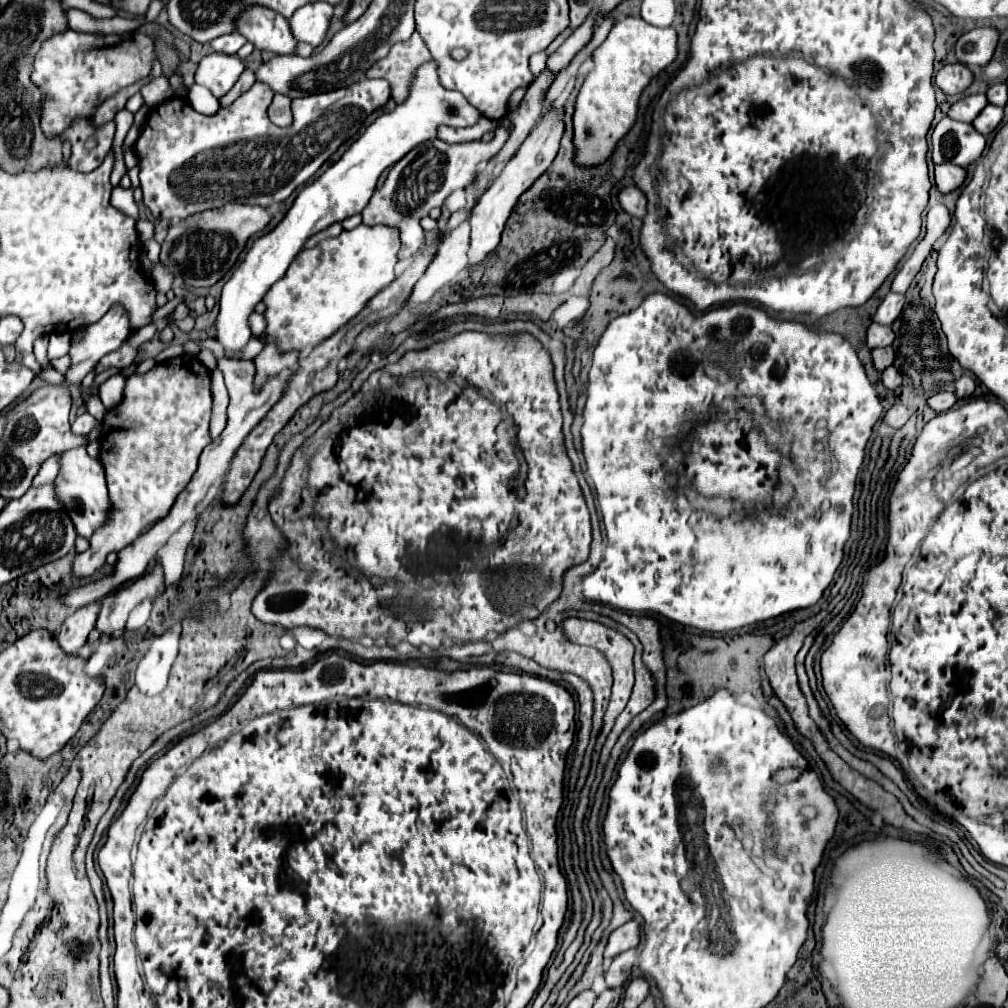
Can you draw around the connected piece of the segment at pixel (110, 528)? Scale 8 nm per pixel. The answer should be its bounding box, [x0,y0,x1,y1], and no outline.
[72,354,212,580]

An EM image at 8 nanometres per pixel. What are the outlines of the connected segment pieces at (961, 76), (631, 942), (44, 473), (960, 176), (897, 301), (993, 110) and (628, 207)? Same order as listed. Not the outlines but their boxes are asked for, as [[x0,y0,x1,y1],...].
[[936,64,972,94],[604,920,640,964],[34,452,60,486],[936,164,966,194],[874,292,904,324],[972,104,1004,136],[618,186,648,220]]

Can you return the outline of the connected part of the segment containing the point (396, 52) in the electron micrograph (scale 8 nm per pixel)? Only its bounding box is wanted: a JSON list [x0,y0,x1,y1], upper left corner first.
[366,32,430,102]

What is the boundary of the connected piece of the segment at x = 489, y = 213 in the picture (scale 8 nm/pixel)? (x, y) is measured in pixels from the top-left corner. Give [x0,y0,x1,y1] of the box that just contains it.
[468,110,564,266]

